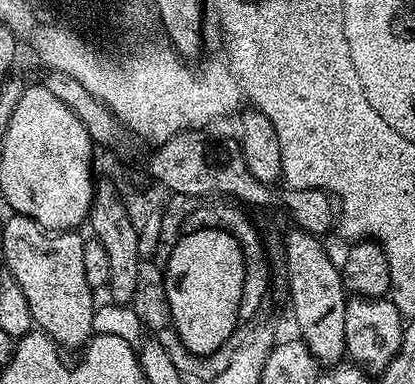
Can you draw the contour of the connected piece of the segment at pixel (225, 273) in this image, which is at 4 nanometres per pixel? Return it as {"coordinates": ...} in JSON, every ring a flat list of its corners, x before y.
{"coordinates":[[192,230,183,233,178,239,178,243,172,248,171,254,166,259,165,277,168,308,170,309,170,321,175,332,179,334,180,340,184,344,185,349,190,349,192,353,210,354,216,352,221,346,227,345,234,334,234,329,240,326,238,309,241,304,241,292,244,288,244,280,246,274,245,256,242,254,242,246,239,239,233,234,224,232,223,230]]}

